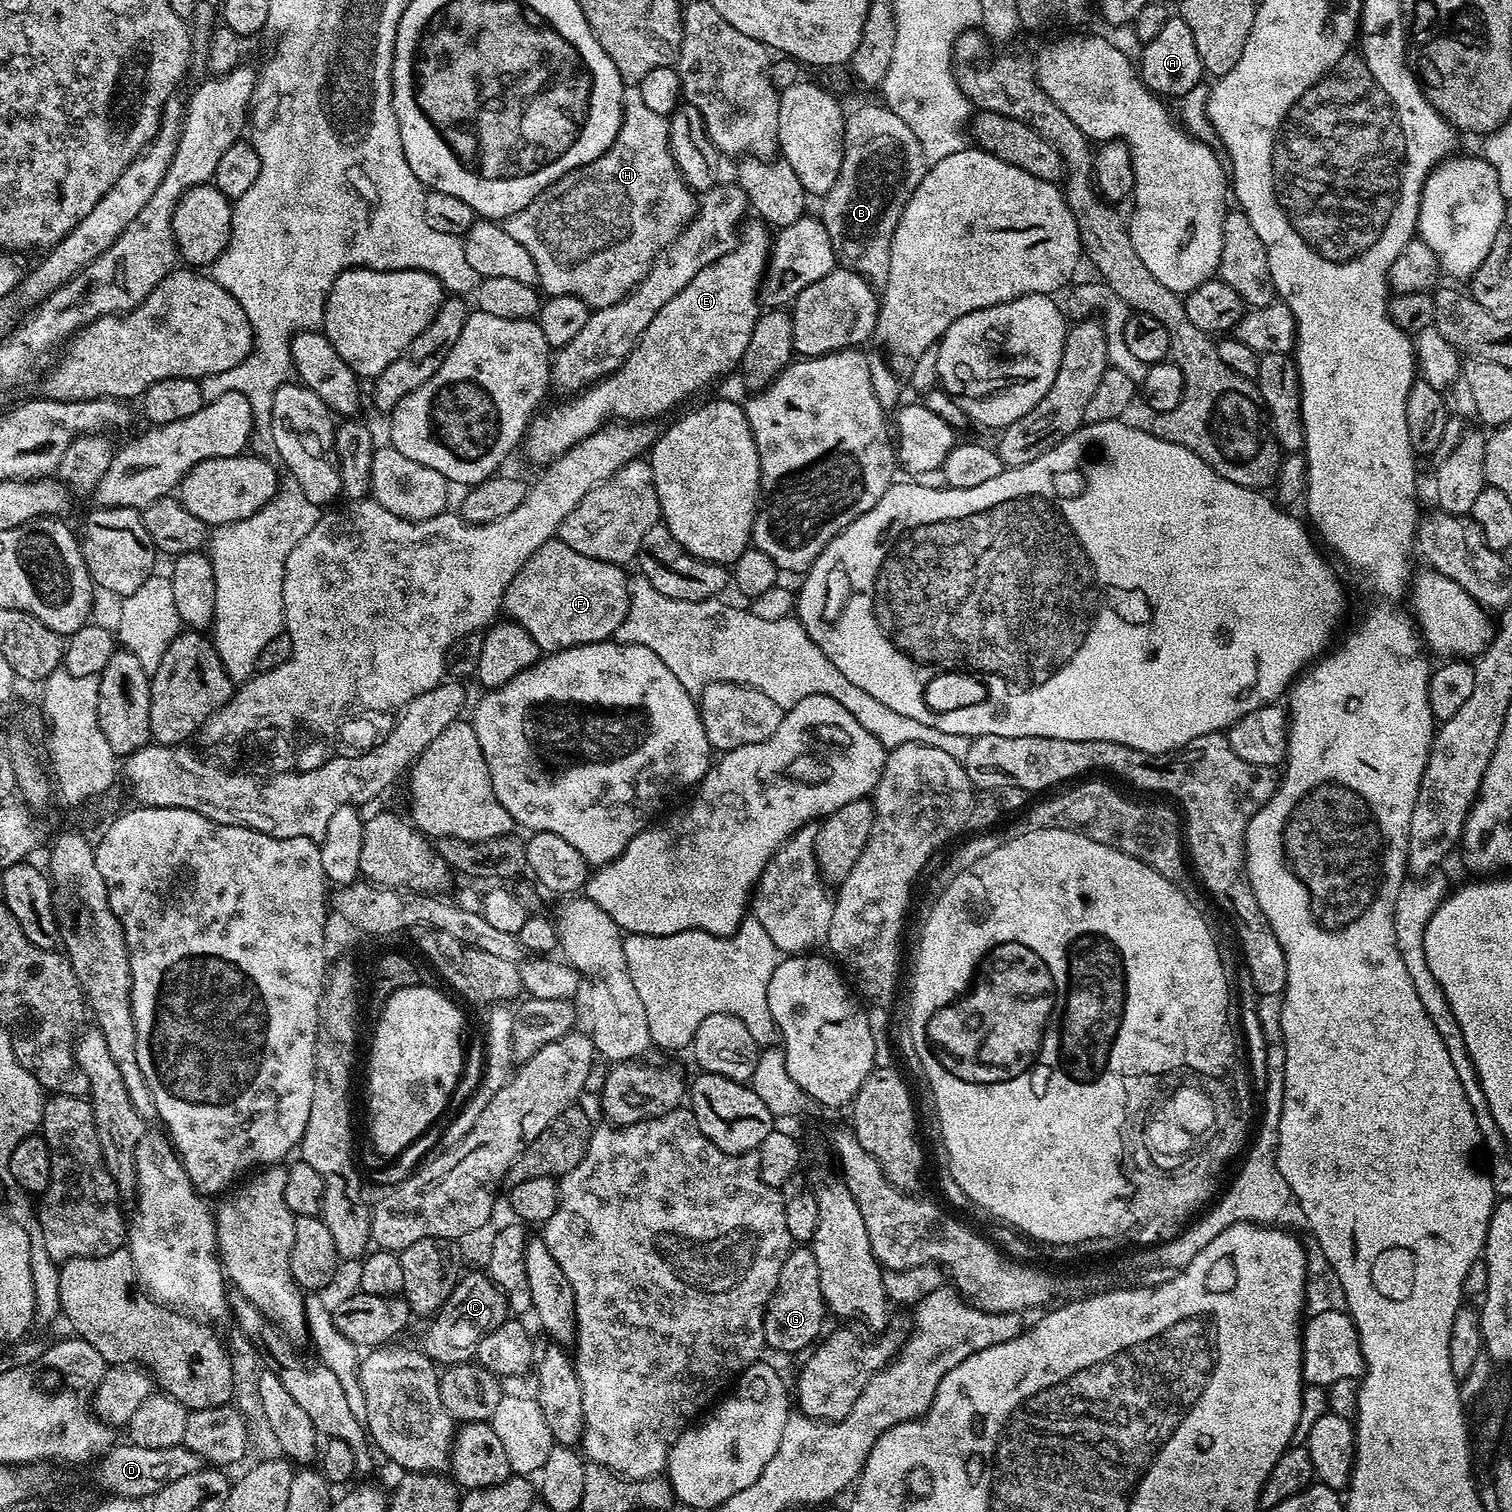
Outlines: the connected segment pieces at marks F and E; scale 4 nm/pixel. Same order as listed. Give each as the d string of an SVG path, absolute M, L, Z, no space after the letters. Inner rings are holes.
M553 538L538 546L534 554L514 574L510 586L504 591L502 612L509 620L516 621L534 638L534 642L540 647L541 653L561 652L574 646L593 644L615 637L618 626L626 618L626 610L630 606L630 594L628 593L629 573L619 564L602 562L598 558L586 558L586 554L578 554L578 550L570 550L566 542L559 538Z
M759 218L749 219L740 229L736 248L730 250L730 254L722 254L722 258L710 262L710 266L698 270L698 274L694 274L694 278L690 278L690 282L686 282L686 286L682 286L682 290L678 290L678 294L674 294L674 298L670 298L670 302L654 314L650 326L646 326L632 347L631 354L616 372L596 381L583 392L561 399L564 401L554 405L549 412L537 411L522 441L525 458L539 466L550 465L566 454L566 450L582 442L582 438L594 434L605 424L655 421L655 416L666 415L671 408L678 407L683 400L690 399L695 392L702 391L707 384L726 375L731 368L733 371L746 354L746 346L750 346L752 331L762 311L758 297L762 292L764 270L768 267L768 253L772 250L773 239L769 225Z

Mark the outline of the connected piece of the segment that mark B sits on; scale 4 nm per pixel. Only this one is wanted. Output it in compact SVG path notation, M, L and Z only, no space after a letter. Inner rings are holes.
M883 103L868 104L865 108L856 108L853 112L847 113L844 121L844 157L842 158L842 168L838 174L838 178L834 182L834 186L828 193L822 197L824 204L818 211L819 219L823 220L826 230L830 234L830 242L834 246L839 263L843 267L850 269L852 272L857 272L863 276L869 284L873 286L883 285L890 274L890 242L894 238L894 230L898 226L898 218L902 218L902 210L906 210L906 202L910 202L910 198L914 194L914 190L918 186L918 182L922 182L926 171L926 161L922 154L921 137L914 134L914 130L910 130L910 126L906 126L906 122L902 122L902 118L898 118L898 114L894 114Z

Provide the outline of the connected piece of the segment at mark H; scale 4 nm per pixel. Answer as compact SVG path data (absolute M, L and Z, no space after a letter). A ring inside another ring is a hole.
M636 86L625 87L623 106L624 117L618 134L601 156L558 178L525 208L518 210L518 214L503 221L510 238L526 246L530 258L534 258L534 270L538 270L543 295L580 298L592 310L625 300L652 269L660 252L694 219L698 207L697 193L680 175L672 157L669 121L657 109L646 106Z

